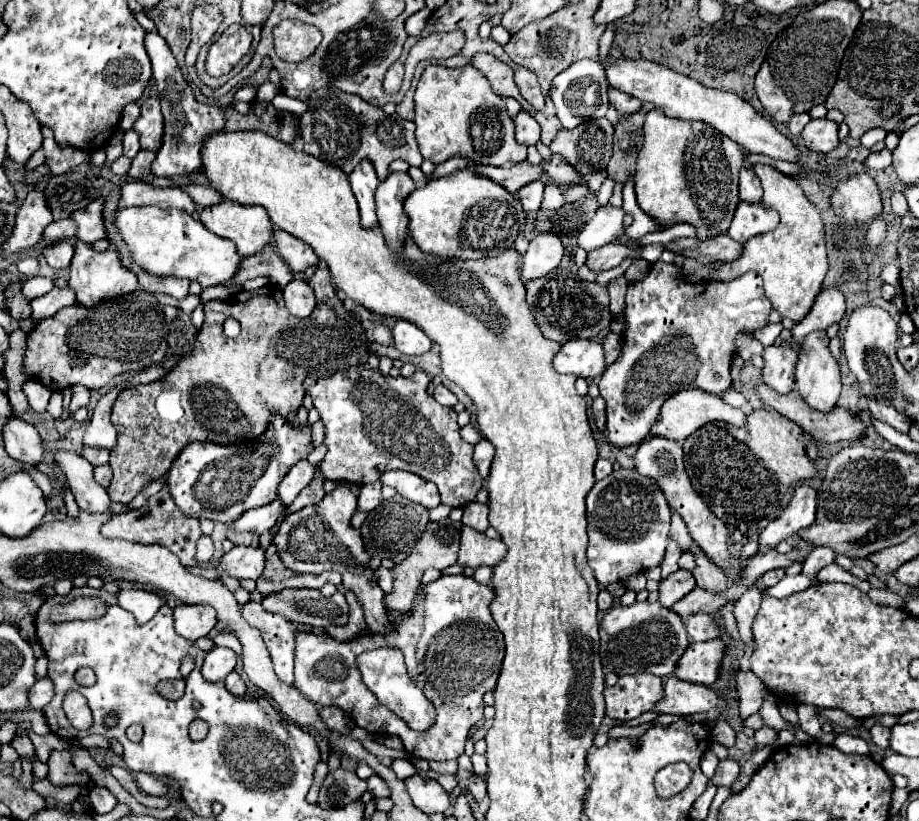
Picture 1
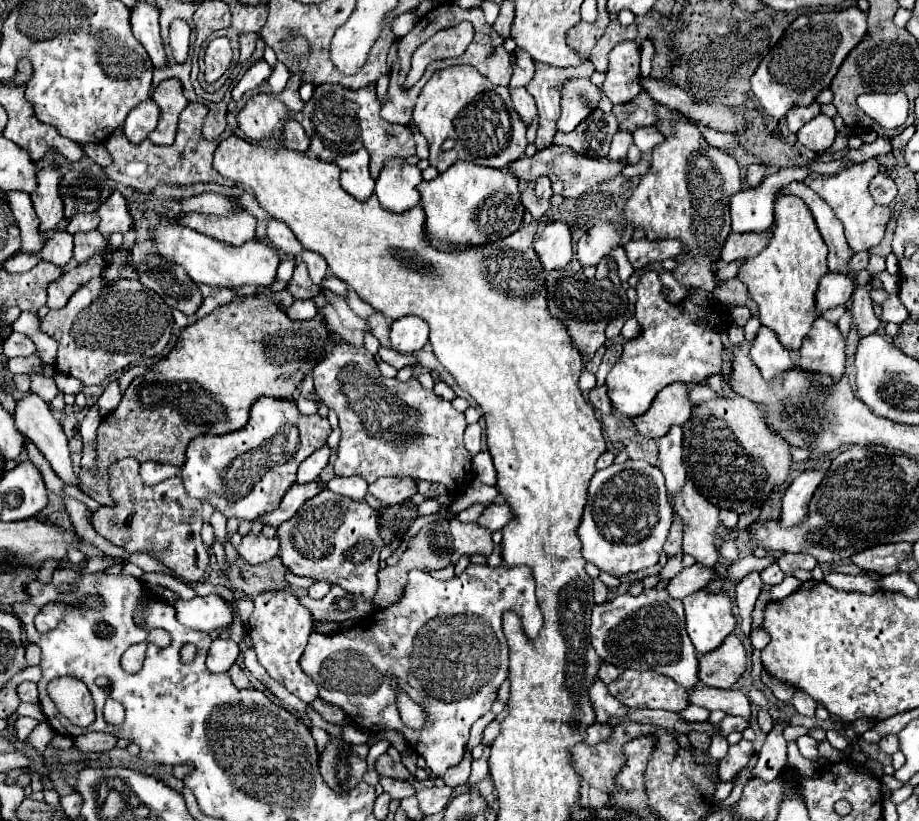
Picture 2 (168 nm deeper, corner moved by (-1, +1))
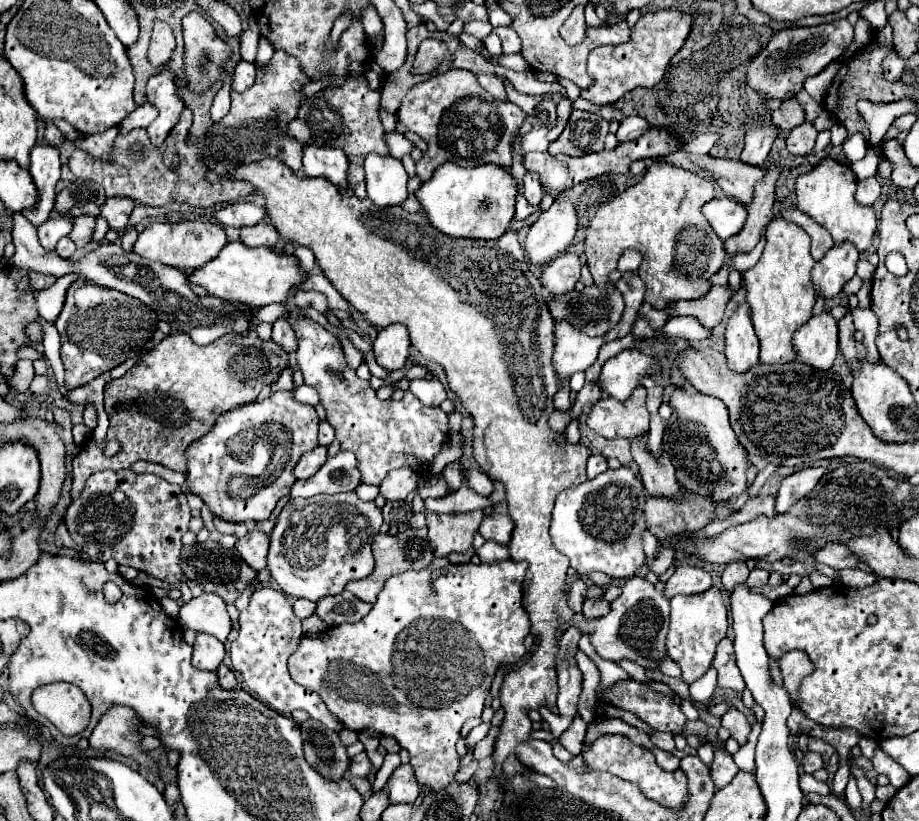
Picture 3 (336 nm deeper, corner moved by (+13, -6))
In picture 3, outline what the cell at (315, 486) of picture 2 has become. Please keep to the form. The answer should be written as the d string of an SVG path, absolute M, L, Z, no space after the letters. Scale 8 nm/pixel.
M340 451L336 457L328 459L316 475L304 481L296 481L290 489L290 499L294 497L312 497L318 493L340 493L354 491L360 483L360 473L356 467L354 453Z

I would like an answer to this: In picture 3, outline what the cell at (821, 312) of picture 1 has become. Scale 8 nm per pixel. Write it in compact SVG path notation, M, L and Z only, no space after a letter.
M852 243L834 245L812 269L812 285L818 297L834 299L844 283L854 277L858 249Z

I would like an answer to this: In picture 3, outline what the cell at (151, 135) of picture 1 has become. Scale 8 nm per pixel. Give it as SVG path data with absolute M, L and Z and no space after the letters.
M160 71L152 75L146 87L146 97L158 109L158 117L152 121L152 125L148 125L146 131L148 131L152 145L160 147L184 109L182 99L176 95L174 73Z

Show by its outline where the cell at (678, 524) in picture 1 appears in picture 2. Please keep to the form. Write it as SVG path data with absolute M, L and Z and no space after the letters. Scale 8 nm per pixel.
M670 426L668 434L658 440L658 450L660 450L658 454L660 470L666 478L668 496L672 496L682 490L686 480L686 470L682 464L682 428Z

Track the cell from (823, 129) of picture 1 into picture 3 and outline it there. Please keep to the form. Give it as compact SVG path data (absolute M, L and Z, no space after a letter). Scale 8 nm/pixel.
M802 123L798 127L794 127L786 139L786 147L788 151L796 157L796 155L808 155L814 149L814 141L816 141L816 127L812 123Z

